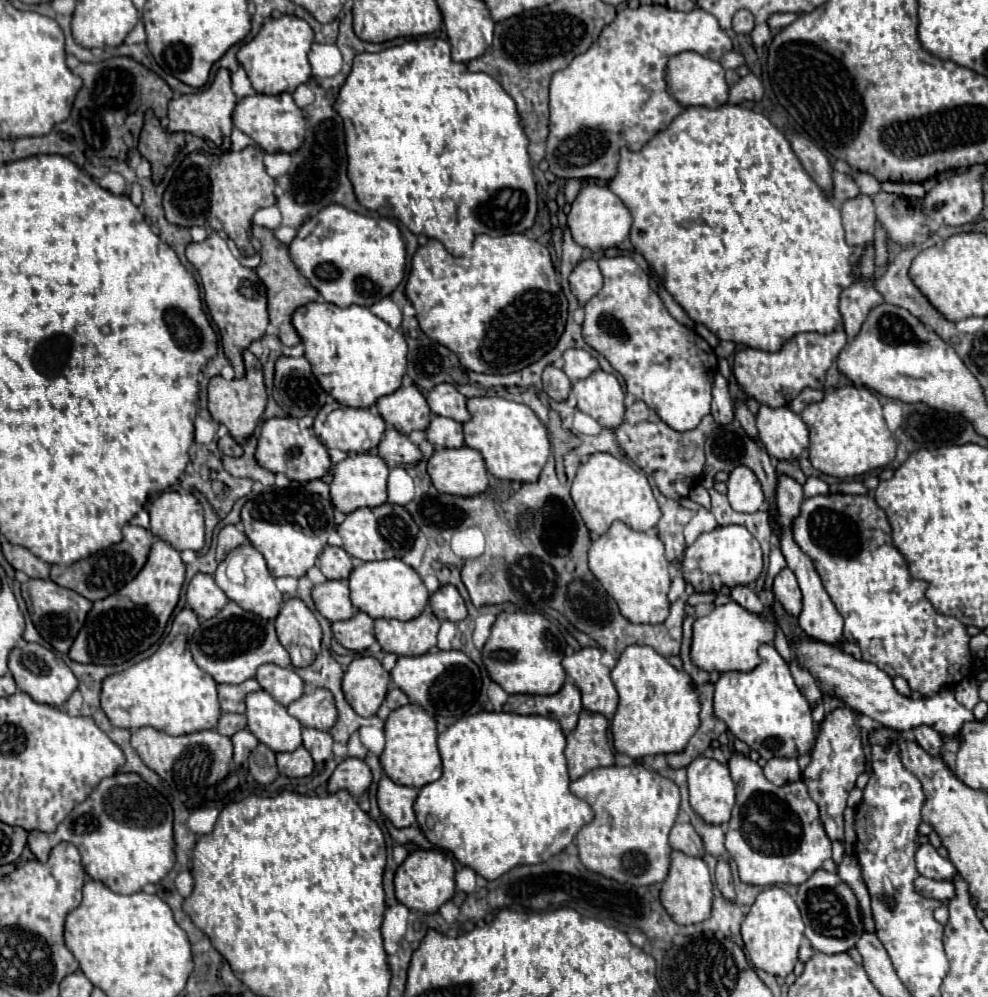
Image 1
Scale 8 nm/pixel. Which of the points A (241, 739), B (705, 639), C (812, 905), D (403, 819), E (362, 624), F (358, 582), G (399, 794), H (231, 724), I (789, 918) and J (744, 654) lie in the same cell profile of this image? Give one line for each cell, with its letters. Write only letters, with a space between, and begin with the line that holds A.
A
B J
C
D G
E
F
H
I

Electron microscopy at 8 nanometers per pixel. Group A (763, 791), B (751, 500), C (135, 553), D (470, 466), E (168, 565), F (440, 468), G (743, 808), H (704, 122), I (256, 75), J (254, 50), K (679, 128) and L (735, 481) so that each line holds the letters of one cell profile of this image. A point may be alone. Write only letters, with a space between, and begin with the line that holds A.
A G
B L
C
D F
E
H K
I J

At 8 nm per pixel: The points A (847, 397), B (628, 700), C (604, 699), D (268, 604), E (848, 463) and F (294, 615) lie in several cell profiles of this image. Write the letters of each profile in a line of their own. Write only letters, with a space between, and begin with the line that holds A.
A E
B
C
D
F

